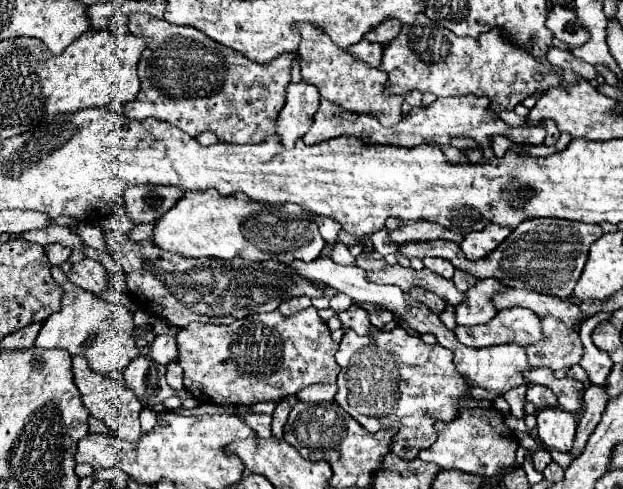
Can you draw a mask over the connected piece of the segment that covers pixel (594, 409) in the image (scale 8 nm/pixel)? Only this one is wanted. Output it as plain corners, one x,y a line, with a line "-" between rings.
591,385
585,395
583,395
583,403
585,403
585,411
583,411
583,417
577,425
577,435
575,435
575,449
569,451
571,459
579,457
585,449
585,443
589,439
589,435
595,431
595,427
599,425
601,421
601,415
607,407
607,393
601,385

